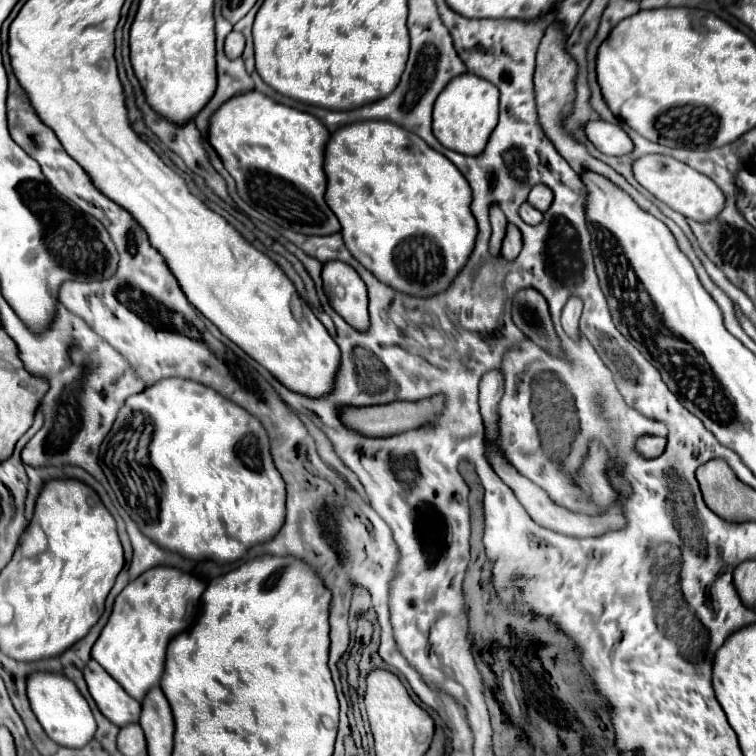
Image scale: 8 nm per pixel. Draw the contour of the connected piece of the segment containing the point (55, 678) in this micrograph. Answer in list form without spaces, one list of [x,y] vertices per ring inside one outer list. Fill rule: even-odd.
[[[37,672],[27,680],[27,698],[31,704],[33,714],[37,716],[39,724],[43,726],[45,734],[59,746],[65,748],[81,748],[93,740],[93,732],[97,728],[95,718],[87,700],[79,694],[71,680],[65,680],[61,674],[47,674]]]

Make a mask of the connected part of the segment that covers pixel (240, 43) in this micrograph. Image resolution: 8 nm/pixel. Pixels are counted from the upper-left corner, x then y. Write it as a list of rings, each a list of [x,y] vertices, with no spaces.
[[[231,32],[225,40],[225,54],[229,58],[239,58],[243,54],[243,48],[245,48],[245,38],[241,32]]]

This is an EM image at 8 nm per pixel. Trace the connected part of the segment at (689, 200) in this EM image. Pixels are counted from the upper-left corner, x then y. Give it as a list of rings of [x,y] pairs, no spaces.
[[[659,154],[641,156],[633,164],[633,172],[635,172],[637,182],[643,188],[647,188],[655,198],[659,198],[669,208],[673,208],[675,212],[679,212],[685,218],[691,218],[695,222],[711,222],[725,208],[725,194],[709,176],[693,170],[691,166],[687,166],[679,160],[673,160],[671,156],[659,156]]]

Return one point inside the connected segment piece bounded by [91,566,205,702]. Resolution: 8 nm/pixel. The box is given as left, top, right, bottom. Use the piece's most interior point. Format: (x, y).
(148, 614)

